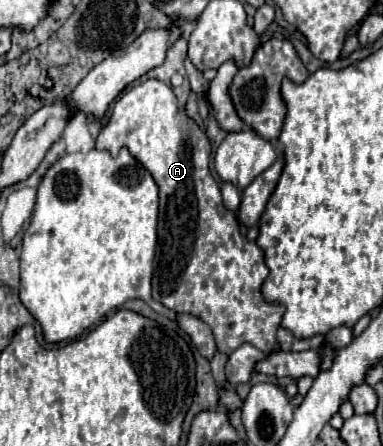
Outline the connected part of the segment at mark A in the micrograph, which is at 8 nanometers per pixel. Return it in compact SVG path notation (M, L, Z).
M144 80L124 90L124 94L116 100L110 122L96 138L96 150L108 150L116 156L120 148L128 148L130 154L152 174L160 188L160 226L152 298L178 314L192 314L206 322L214 332L218 350L226 356L230 356L232 350L244 342L256 346L258 350L274 350L282 310L278 304L268 304L262 296L262 282L268 276L264 252L256 242L240 234L236 216L230 216L224 208L220 186L210 174L210 142L200 126L188 118L186 112L178 110L176 96L170 86L160 80Z

